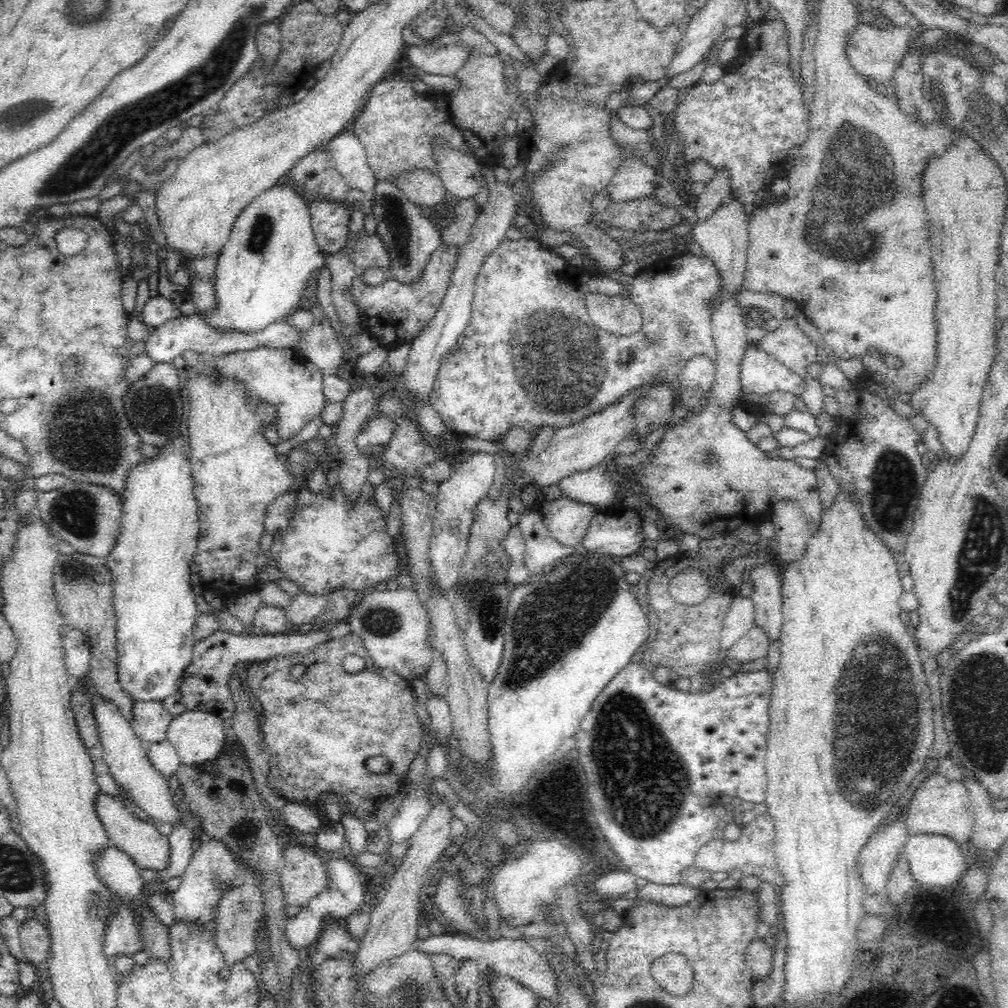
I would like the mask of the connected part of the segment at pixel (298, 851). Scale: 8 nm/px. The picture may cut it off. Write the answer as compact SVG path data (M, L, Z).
M294 844L283 851L283 860L279 868L285 906L305 907L311 898L318 896L327 885L327 869L317 856L317 850L304 844Z

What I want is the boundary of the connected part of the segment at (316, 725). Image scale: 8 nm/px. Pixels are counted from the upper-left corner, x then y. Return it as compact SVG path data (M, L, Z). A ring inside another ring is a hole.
M349 633L342 637L336 637L335 639L330 639L326 644L310 650L308 654L290 654L290 656L275 656L274 658L266 659L265 661L253 661L247 668L247 679L245 685L248 692L252 695L254 702L258 705L258 708L262 710L264 716L263 737L264 744L266 745L267 751L271 754L270 756L270 772L268 772L268 783L270 787L282 795L290 803L300 803L304 806L310 806L318 812L326 814L322 803L320 803L320 798L322 798L322 793L334 793L342 798L349 808L347 814L354 815L355 818L360 819L364 823L368 818L375 816L375 812L378 811L388 798L391 798L395 794L400 793L402 786L405 784L404 777L406 776L406 771L409 769L410 764L418 754L420 748L420 742L422 742L422 722L420 718L414 711L414 697L413 687L406 677L400 676L397 672L390 669L378 668L374 662L371 661L370 655L367 653L366 647L364 646L362 638L356 634ZM350 654L357 654L365 660L365 668L358 673L347 672L342 667L342 662L344 658ZM295 664L304 664L306 666L306 671L303 674L302 680L295 679L290 675L290 669ZM372 756L385 756L390 762L390 770L387 773L376 773L372 772L367 767L367 762Z

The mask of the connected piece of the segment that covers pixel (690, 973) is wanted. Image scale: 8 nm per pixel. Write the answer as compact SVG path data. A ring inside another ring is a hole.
M666 954L652 962L650 976L670 994L686 995L692 990L694 971L682 954Z

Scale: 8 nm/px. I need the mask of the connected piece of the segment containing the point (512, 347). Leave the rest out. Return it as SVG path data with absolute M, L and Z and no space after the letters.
M521 237L515 240L508 238L502 240L500 246L496 246L496 250L492 250L480 266L480 272L476 274L476 280L474 280L474 288L471 322L468 323L466 331L458 338L455 346L441 359L439 372L434 382L433 394L429 400L432 408L440 413L444 426L457 433L496 441L512 426L523 427L527 432L538 426L551 426L554 429L570 426L570 424L580 422L589 415L612 406L614 402L622 399L624 394L630 394L636 388L644 388L646 384L654 382L654 379L658 379L659 382L660 379L663 379L665 383L678 384L678 375L681 374L682 368L690 361L690 358L694 356L706 356L712 363L717 360L710 314L713 312L713 300L721 290L720 273L714 267L714 261L706 256L698 257L692 253L686 253L685 255L675 254L668 258L660 258L630 281L630 287L625 291L625 295L641 307L643 315L643 328L631 336L618 337L616 334L598 329L598 326L591 322L585 300L590 294L601 292L606 294L606 284L602 282L601 274L587 271L582 266L570 265L568 261L551 253L549 247L536 243L534 239Z

